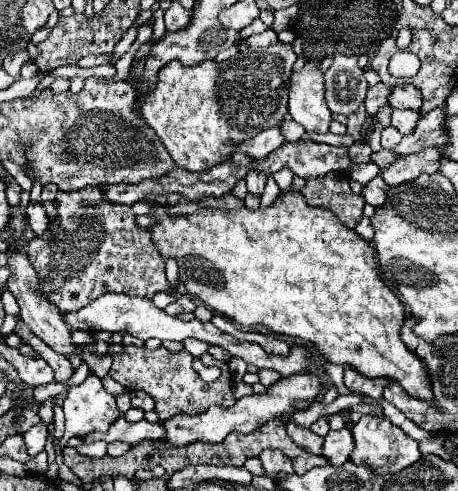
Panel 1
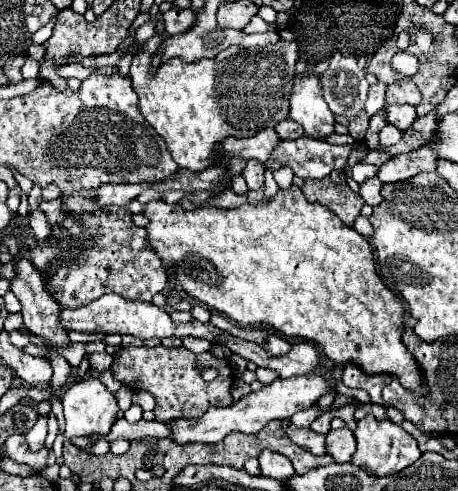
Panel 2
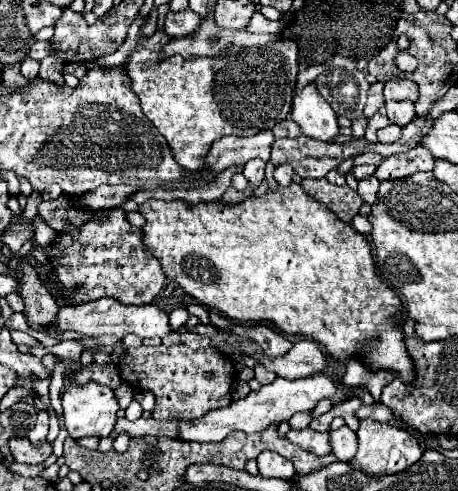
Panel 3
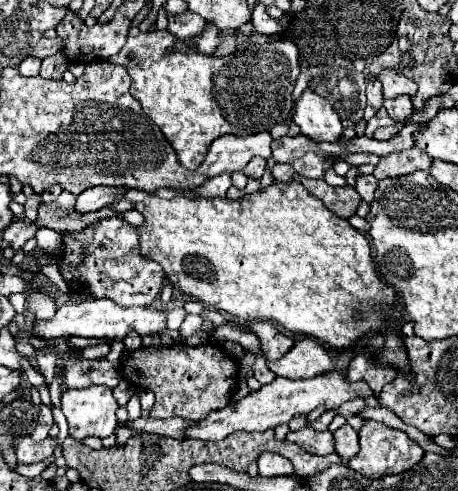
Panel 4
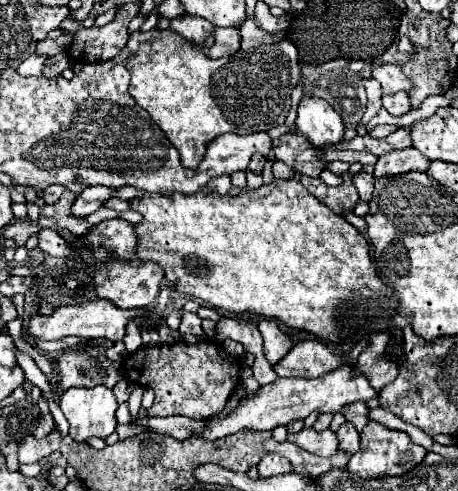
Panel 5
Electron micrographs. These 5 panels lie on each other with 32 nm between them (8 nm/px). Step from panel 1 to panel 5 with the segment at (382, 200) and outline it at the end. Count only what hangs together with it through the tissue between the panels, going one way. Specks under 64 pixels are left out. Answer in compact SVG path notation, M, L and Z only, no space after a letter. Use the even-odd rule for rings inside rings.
M358 172L358 174L354 176L354 186L356 186L360 198L362 198L364 202L370 202L372 190L374 190L374 176L372 176L372 174L366 174L366 172Z

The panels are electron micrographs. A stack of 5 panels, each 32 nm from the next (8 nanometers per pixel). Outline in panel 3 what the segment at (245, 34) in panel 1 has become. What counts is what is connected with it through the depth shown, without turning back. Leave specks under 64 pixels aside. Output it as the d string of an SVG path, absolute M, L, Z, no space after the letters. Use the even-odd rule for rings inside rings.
M258 6L258 10L254 12L250 24L246 26L246 32L274 32L274 34L280 34L282 28L285 28L285 26L281 21L266 20L260 14L260 6Z

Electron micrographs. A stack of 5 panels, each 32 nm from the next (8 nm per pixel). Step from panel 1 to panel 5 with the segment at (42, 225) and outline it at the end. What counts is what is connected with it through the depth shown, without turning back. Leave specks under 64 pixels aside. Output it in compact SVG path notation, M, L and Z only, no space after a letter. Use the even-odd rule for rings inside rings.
M40 230L38 232L38 248L50 256L58 258L68 258L72 256L72 250L68 248L66 240L56 232L56 230Z

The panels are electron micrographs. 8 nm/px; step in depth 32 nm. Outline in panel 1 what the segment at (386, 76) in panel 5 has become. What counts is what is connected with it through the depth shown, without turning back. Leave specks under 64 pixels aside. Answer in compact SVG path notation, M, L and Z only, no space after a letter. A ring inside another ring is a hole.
M396 86L388 104L392 108L408 108L414 112L420 112L422 108L422 96L416 86Z

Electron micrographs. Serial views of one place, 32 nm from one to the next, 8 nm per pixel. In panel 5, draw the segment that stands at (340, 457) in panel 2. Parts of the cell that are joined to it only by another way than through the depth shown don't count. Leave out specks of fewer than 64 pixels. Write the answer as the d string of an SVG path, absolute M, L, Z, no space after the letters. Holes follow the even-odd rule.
M346 422L336 430L338 436L338 450L346 452L346 454L356 454L358 452L358 444L360 444L360 434L356 432L356 428Z

